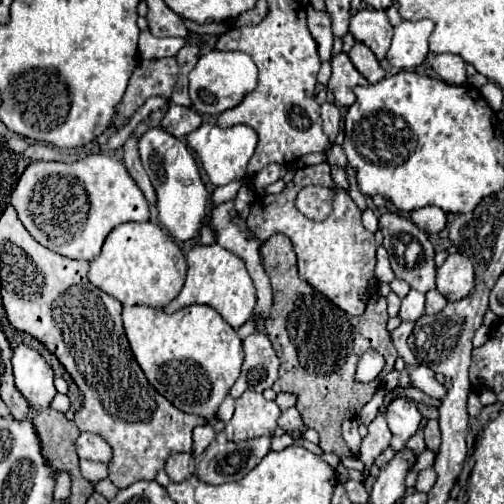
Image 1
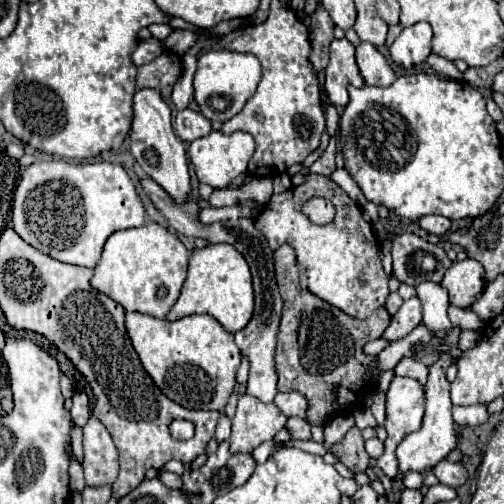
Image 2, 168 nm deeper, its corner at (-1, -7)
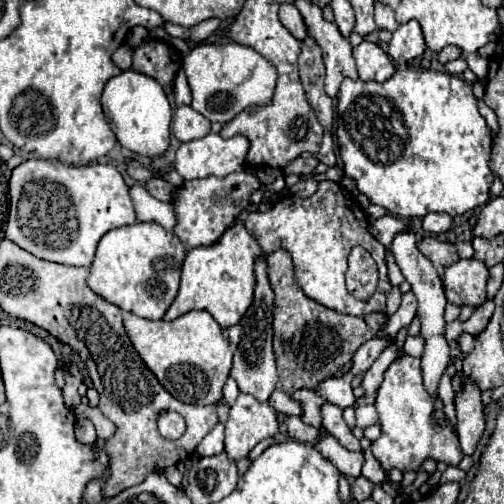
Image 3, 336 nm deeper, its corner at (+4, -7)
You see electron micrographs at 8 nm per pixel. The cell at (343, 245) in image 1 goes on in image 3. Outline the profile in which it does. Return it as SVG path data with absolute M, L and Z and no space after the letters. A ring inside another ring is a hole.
M324 180L320 182L316 194L312 194L310 198L286 196L274 202L268 212L250 212L244 226L258 238L264 254L272 254L276 250L290 252L294 260L296 280L302 286L304 294L314 302L350 316L364 316L370 312L386 310L386 296L392 284L388 280L386 260L382 260L382 244L370 234L368 230L370 222L364 210L354 200L344 196L338 182ZM354 246L364 246L378 264L380 272L378 290L368 300L356 300L350 292L346 294L344 284L346 256Z

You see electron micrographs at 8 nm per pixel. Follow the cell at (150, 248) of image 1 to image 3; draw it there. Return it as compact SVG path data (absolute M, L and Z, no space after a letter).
M136 222L106 232L98 242L94 262L90 266L88 286L106 302L116 304L124 312L160 320L178 294L180 270L186 246L170 230L154 222Z

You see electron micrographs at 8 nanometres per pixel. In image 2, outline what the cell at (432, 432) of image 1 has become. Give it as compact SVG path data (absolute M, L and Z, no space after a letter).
M447 458L441 460L439 464L435 464L431 472L439 478L441 484L451 486L451 488L459 488L467 480L467 470L463 468L463 464L461 462L449 462Z

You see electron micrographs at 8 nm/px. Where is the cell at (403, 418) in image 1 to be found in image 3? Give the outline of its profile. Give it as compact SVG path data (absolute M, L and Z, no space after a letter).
M408 354L398 356L384 372L384 382L378 388L376 410L380 414L380 438L372 444L374 458L388 472L390 468L400 470L418 470L426 458L446 464L460 464L460 442L456 432L444 414L444 404L436 396L426 392L420 358L412 358Z

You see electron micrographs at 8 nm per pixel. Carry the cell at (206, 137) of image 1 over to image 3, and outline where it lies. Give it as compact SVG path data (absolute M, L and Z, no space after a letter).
M208 134L208 136L198 138L198 140L184 142L184 144L176 150L174 168L176 168L176 172L178 172L182 178L186 178L186 180L206 178L206 176L224 178L224 176L228 176L228 174L232 174L232 172L244 170L246 152L248 152L248 140L246 140L246 136L222 138L220 134Z

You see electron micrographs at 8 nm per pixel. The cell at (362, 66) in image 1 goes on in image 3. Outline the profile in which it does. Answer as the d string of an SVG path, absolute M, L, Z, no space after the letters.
M368 40L354 48L354 60L358 66L360 80L386 82L396 72L390 56L378 44Z

